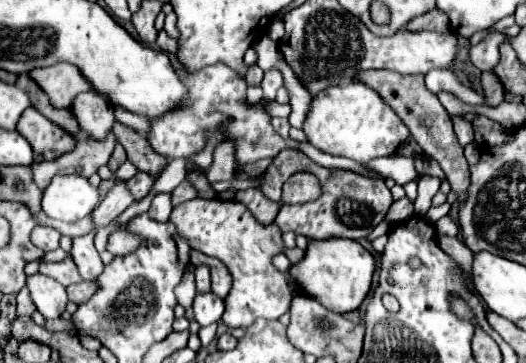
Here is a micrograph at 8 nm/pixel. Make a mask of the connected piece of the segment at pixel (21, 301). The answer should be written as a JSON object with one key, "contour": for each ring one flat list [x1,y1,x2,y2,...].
{"contour":[[22,287,22,289,20,289,16,301,18,301,18,311,16,311,16,315,18,315,18,317,32,317,32,313,36,311,36,305,34,305,32,299,30,299,28,287]]}

